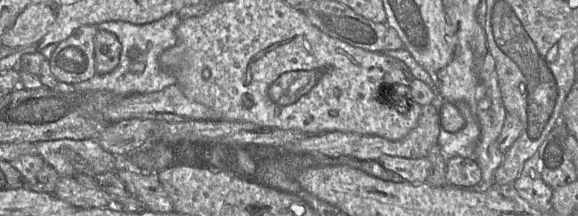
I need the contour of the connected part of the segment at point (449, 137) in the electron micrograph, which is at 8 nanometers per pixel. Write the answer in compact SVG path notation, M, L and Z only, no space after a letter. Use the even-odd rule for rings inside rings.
M464 101L453 103L465 119L465 126L456 133L446 131L441 127L438 145L445 161L452 157L476 159L476 149L481 138L481 126L469 105Z

